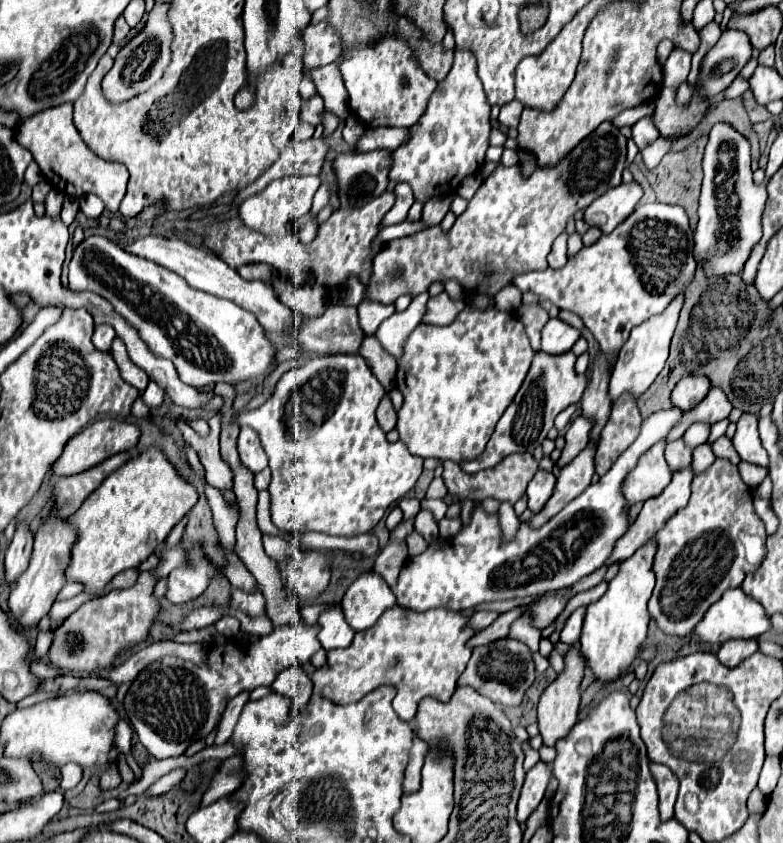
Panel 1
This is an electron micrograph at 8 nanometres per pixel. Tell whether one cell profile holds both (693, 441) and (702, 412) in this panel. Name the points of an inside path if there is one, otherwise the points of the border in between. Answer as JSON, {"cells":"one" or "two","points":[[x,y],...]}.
{"cells":"two","points":[[682,438],[685,435],[687,428],[691,424],[694,424],[695,422],[706,422],[712,425]]}

